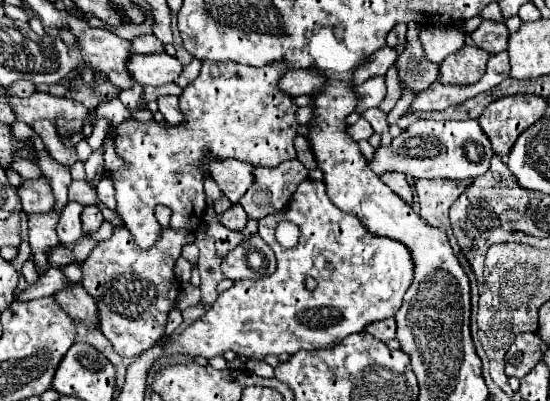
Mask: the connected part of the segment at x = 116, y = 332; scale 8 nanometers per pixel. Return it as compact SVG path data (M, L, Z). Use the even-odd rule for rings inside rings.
M120 227L114 229L112 237L108 241L98 243L98 247L88 255L88 259L82 261L82 281L80 285L96 299L98 307L98 317L100 317L100 331L106 335L106 339L112 343L114 351L124 355L124 357L134 357L150 347L154 347L158 341L166 337L164 327L166 327L166 317L170 309L174 307L174 301L180 293L180 281L174 277L174 263L182 253L182 247L186 243L194 243L196 235L188 229L172 229L172 227L162 227L160 239L150 247L150 249L140 249L134 243L134 237L130 235L128 229Z

